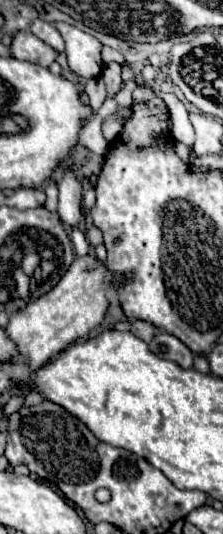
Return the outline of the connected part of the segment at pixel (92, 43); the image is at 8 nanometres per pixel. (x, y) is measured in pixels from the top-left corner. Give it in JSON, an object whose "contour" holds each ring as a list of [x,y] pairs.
{"contour":[[[56,23],[56,29],[66,41],[66,57],[70,69],[86,79],[100,75],[104,67],[100,59],[100,49],[102,49],[100,41],[68,23]]]}

